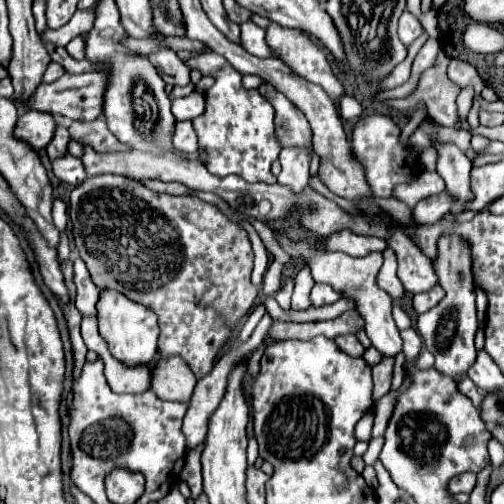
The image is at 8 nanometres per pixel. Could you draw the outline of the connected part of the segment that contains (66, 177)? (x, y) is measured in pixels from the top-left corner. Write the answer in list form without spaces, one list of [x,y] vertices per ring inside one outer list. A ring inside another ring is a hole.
[[[65,154],[65,156],[59,156],[59,158],[51,160],[51,168],[53,168],[53,174],[61,182],[67,182],[71,186],[79,186],[87,176],[85,170],[83,170],[81,160],[71,156],[71,154]]]

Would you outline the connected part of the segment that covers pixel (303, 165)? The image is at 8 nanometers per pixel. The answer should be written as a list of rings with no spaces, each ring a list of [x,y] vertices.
[[[283,148],[279,154],[281,174],[279,184],[289,184],[295,192],[303,190],[309,180],[309,148]]]

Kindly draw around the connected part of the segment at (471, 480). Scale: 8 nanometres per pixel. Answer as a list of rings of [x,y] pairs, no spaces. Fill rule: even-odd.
[[[465,472],[465,474],[455,476],[455,478],[449,482],[449,492],[451,492],[451,494],[459,494],[459,492],[471,494],[473,486],[475,486],[475,474],[473,474],[473,472]]]

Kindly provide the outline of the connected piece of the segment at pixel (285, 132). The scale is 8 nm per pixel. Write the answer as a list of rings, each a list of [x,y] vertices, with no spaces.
[[[261,84],[261,96],[275,108],[275,134],[281,146],[311,146],[309,122],[305,114],[283,92],[271,84]]]

